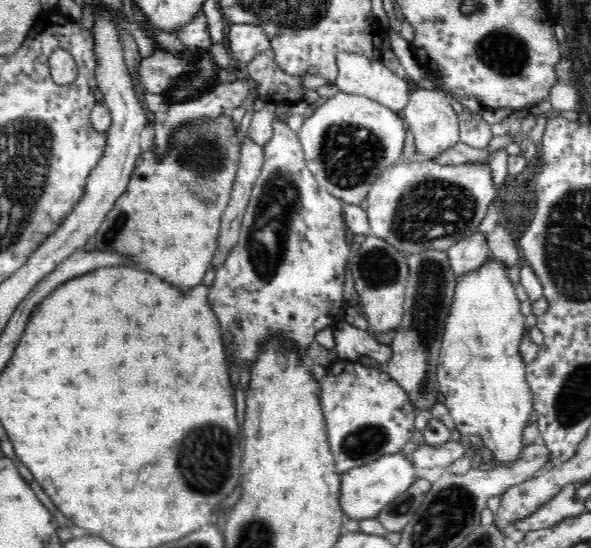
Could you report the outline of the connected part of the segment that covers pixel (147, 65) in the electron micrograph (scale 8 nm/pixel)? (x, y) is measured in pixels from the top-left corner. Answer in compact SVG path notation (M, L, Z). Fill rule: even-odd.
M165 50L142 58L137 71L144 90L152 94L162 94L170 86L170 80L182 74L190 74L192 65L184 58L174 57Z

